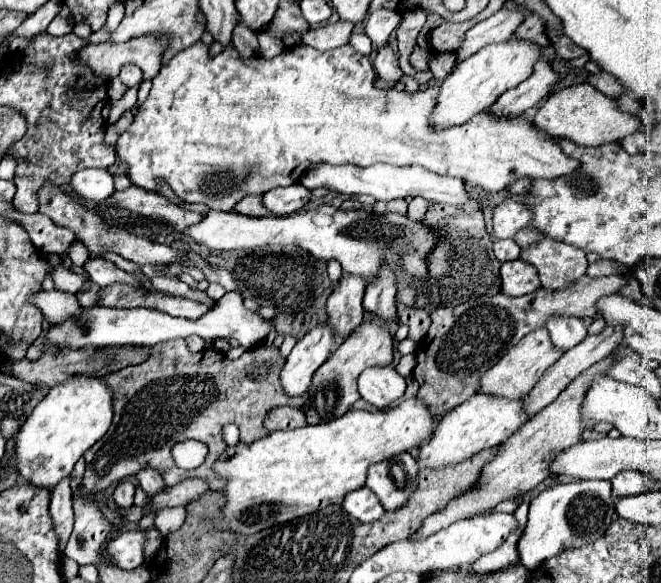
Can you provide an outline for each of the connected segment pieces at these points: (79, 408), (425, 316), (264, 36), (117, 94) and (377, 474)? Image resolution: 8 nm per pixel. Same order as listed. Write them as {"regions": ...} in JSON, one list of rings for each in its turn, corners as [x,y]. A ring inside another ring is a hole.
{"regions":[[[[78,376],[50,388],[16,436],[16,468],[20,476],[30,486],[54,488],[62,478],[70,476],[78,458],[106,434],[110,422],[110,388],[98,376]]],[[[398,304],[398,314],[400,324],[406,324],[410,328],[408,338],[420,342],[430,328],[430,314],[426,310],[406,310],[402,304]]],[[[266,31],[259,32],[257,38],[260,46],[260,53],[263,58],[273,58],[285,49],[281,40],[274,38]]],[[[119,77],[110,80],[108,84],[108,96],[111,100],[119,100],[127,91],[127,87],[121,82]]],[[[400,452],[368,468],[366,486],[374,490],[386,510],[396,510],[410,498],[418,478],[418,466],[410,452]]]]}

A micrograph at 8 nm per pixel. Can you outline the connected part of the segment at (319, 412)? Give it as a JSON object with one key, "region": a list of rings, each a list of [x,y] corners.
{"region":[[[374,320],[374,322],[360,324],[358,330],[354,330],[354,334],[350,336],[350,340],[342,342],[338,350],[328,358],[328,362],[324,362],[316,370],[312,378],[312,386],[304,394],[304,404],[302,404],[306,422],[322,424],[322,422],[330,422],[334,418],[344,416],[352,408],[352,404],[360,398],[356,380],[362,374],[362,370],[370,366],[388,366],[392,362],[392,352],[394,352],[394,340],[382,322]]]}

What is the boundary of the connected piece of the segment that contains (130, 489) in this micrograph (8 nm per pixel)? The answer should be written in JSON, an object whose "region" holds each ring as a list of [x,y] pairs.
{"region":[[[122,480],[116,486],[114,500],[116,500],[116,506],[118,506],[118,502],[122,502],[122,506],[130,506],[132,500],[134,500],[134,484],[130,480]]]}

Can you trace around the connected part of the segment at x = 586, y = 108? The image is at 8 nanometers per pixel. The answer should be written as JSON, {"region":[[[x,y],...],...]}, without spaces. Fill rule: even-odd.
{"region":[[[574,84],[550,94],[546,102],[540,106],[540,110],[536,112],[532,124],[548,136],[572,138],[572,142],[578,142],[580,146],[598,146],[606,142],[618,142],[624,136],[638,132],[640,128],[638,116],[620,112],[614,100],[600,94],[590,84]]]}

